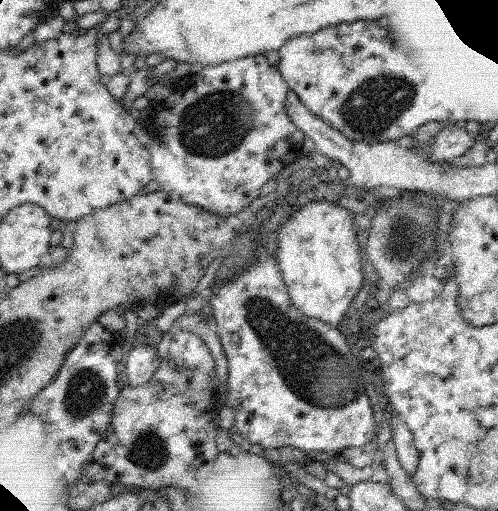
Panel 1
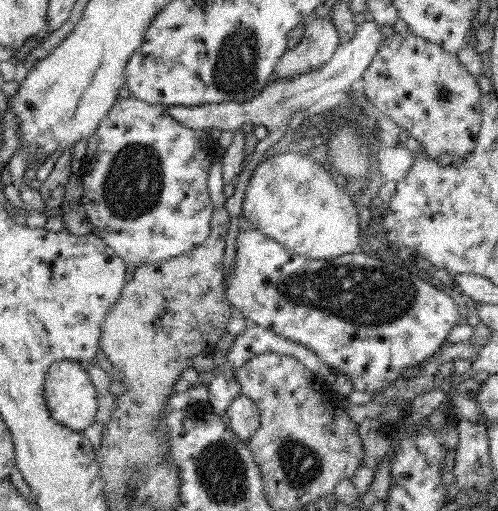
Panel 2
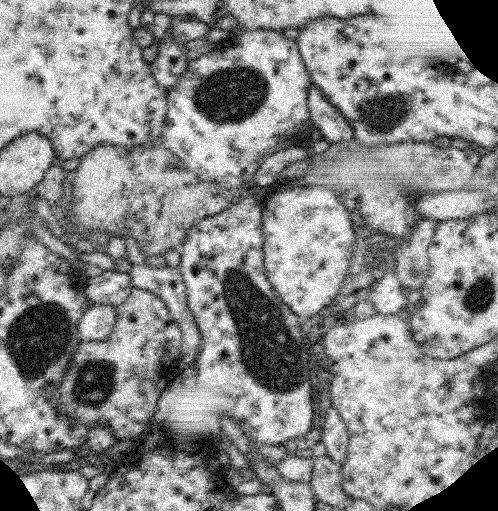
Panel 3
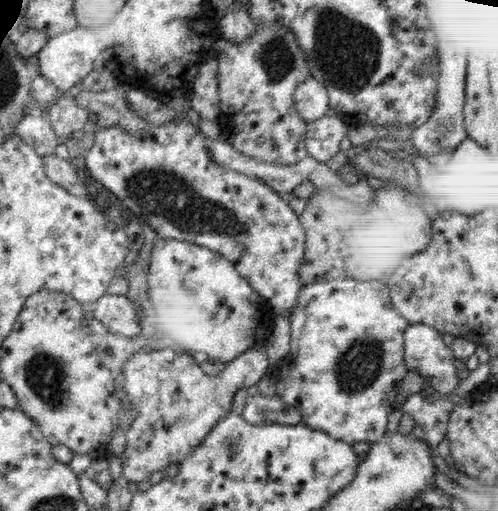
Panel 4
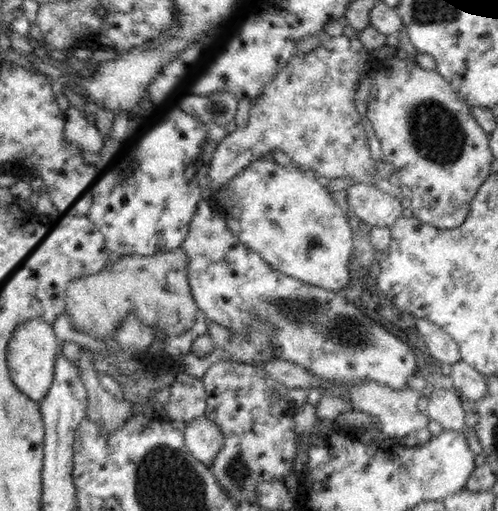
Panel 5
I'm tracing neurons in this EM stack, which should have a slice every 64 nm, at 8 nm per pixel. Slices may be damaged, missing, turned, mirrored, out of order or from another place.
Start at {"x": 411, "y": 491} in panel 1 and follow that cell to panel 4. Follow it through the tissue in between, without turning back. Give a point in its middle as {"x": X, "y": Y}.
{"x": 37, "y": 131}

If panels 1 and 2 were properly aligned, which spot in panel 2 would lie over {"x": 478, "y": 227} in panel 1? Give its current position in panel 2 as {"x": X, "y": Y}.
{"x": 399, "y": 80}

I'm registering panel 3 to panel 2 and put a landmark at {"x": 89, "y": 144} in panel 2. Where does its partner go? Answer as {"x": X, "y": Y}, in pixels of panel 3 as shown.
{"x": 238, "y": 38}

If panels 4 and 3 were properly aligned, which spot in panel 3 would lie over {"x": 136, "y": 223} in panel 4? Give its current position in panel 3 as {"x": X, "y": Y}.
{"x": 308, "y": 345}

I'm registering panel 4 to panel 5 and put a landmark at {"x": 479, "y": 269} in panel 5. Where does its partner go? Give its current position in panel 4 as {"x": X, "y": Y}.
{"x": 24, "y": 248}

